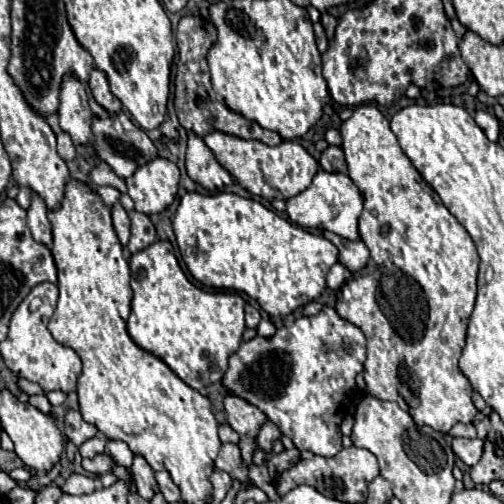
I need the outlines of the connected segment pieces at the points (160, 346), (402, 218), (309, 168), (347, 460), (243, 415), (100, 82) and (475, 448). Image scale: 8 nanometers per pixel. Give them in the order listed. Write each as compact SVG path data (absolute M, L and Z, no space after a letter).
M155 241L131 255L131 315L129 337L137 347L165 361L189 387L203 389L219 383L229 357L239 349L245 331L245 301L239 293L211 293L193 285L177 263L169 241Z
M375 105L355 107L353 115L341 123L339 133L349 177L363 195L359 235L371 257L369 263L353 273L351 281L343 283L337 291L337 315L357 325L367 339L365 391L377 399L395 401L417 425L429 425L439 433L449 433L455 423L473 423L477 415L471 403L471 383L457 365L477 297L479 255L475 243L465 227L441 203L435 189L425 183L405 157L389 129L389 121Z
M211 131L203 137L203 143L243 189L263 199L289 199L301 193L311 185L311 179L319 171L319 163L295 141L283 141L281 145L269 147L257 139L241 139L229 133Z
M347 447L347 449L341 449L341 453L337 453L337 457L331 457L331 459L315 455L309 461L305 461L305 459L297 461L295 465L285 469L275 479L275 489L279 495L285 495L295 485L305 483L305 485L315 487L325 497L333 497L333 499L347 501L347 503L365 503L365 489L367 489L369 481L377 475L379 475L379 463L371 451L359 449L359 447Z
M229 391L225 393L225 413L227 413L227 423L241 437L239 448L242 465L251 467L253 465L253 451L255 451L253 437L257 435L259 427L263 425L263 421L267 417L257 405L251 405L249 401L245 401L245 399L237 397L237 395L231 395Z
M93 69L89 77L89 87L99 105L103 105L109 113L119 113L121 111L121 101L111 93L109 81L101 69Z
M455 437L453 439L453 453L465 463L465 465L475 465L481 459L483 453L483 441L481 439L463 439Z

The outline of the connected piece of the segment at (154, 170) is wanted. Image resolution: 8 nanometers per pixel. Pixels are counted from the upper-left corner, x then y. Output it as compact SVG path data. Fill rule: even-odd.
M157 157L125 179L127 193L135 201L135 211L155 215L165 211L179 191L179 167L167 159Z

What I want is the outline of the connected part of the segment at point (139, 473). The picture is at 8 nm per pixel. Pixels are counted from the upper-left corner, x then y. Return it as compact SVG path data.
M135 455L133 457L133 465L131 465L131 473L133 473L135 483L137 483L137 493L143 499L151 499L153 493L157 491L157 481L153 477L151 465L141 455Z

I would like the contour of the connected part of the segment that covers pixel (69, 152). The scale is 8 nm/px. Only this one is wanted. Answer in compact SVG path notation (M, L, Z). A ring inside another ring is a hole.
M59 133L57 135L57 153L65 159L65 161L71 161L75 157L75 143L71 141L71 137L67 133Z

